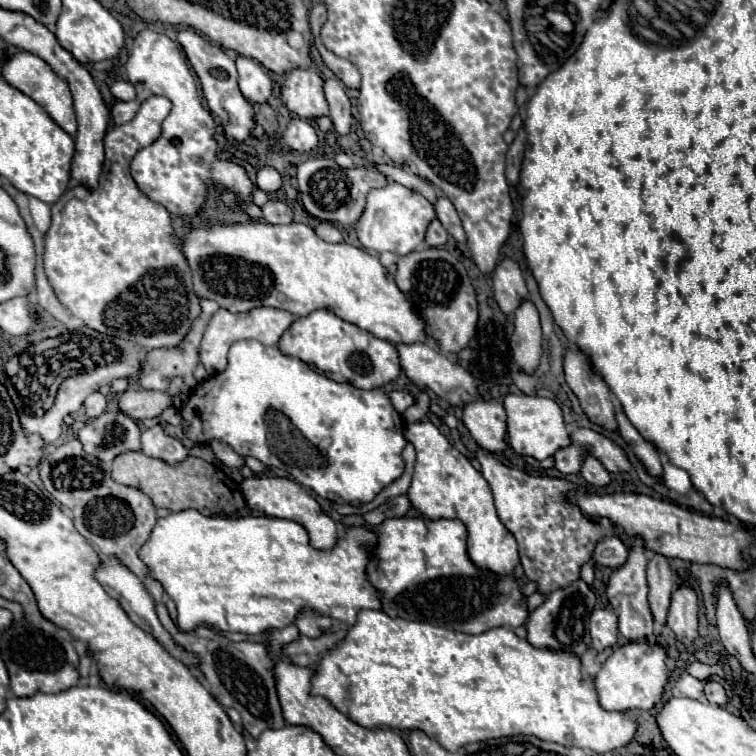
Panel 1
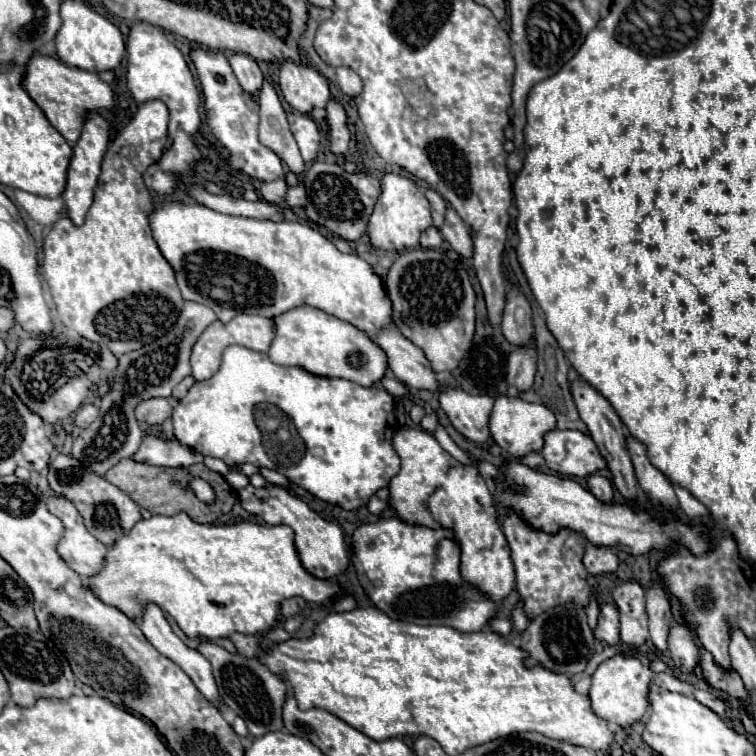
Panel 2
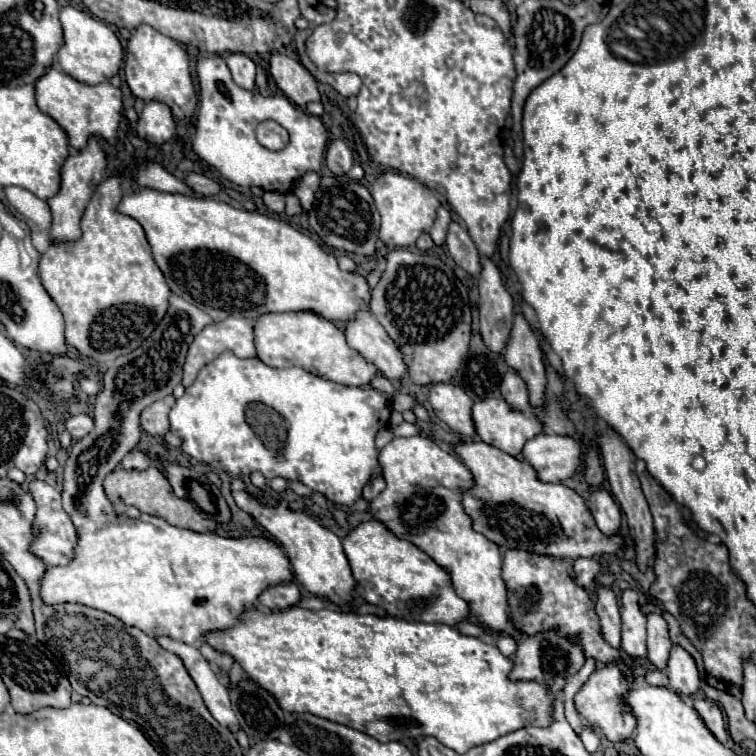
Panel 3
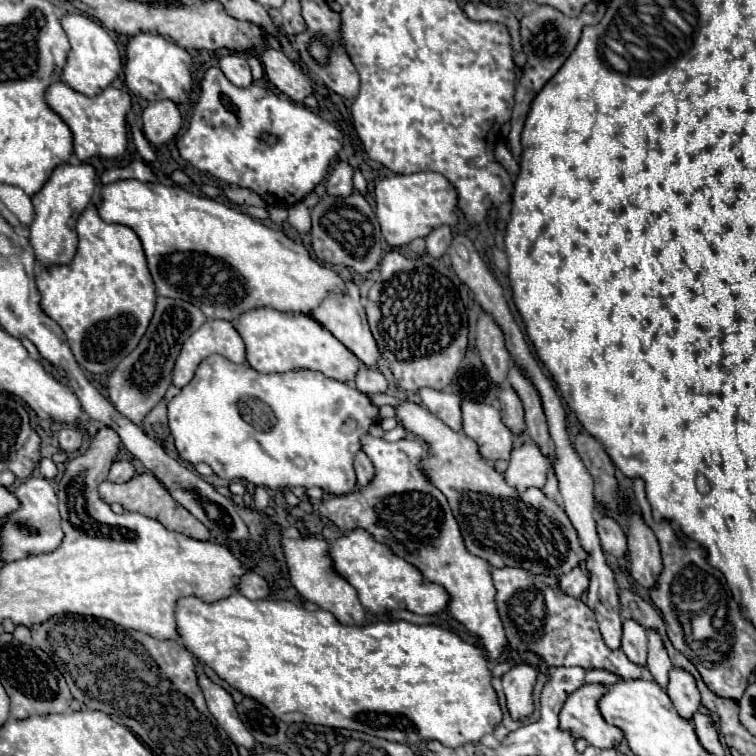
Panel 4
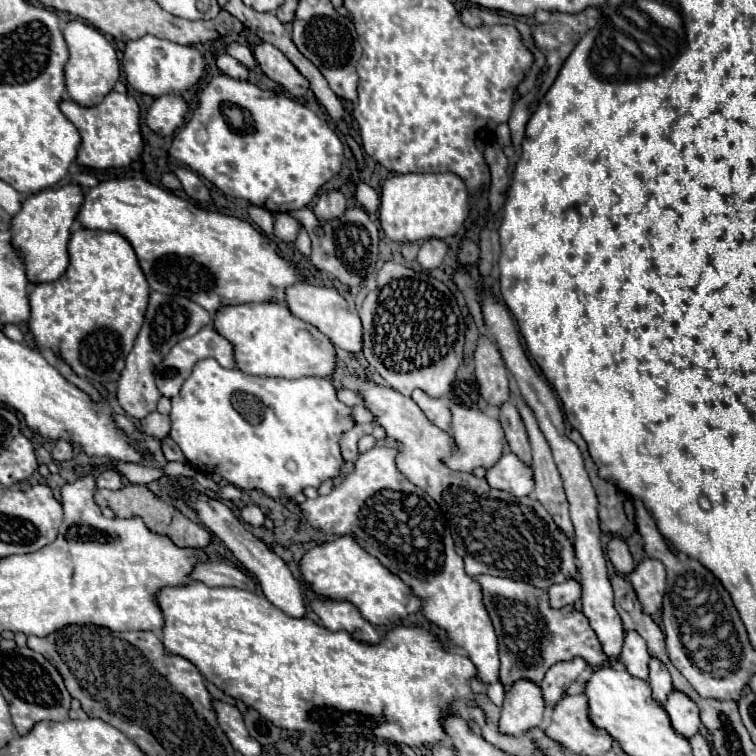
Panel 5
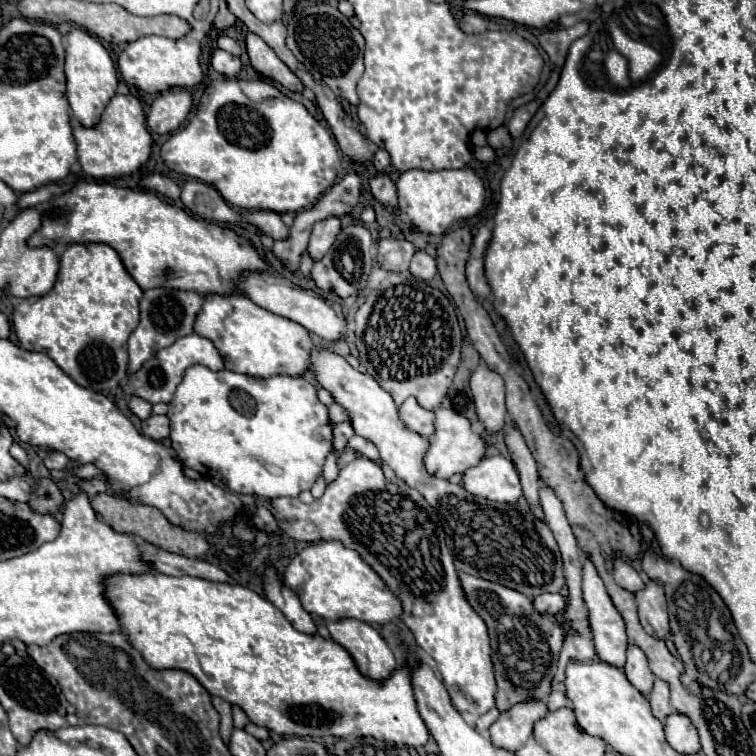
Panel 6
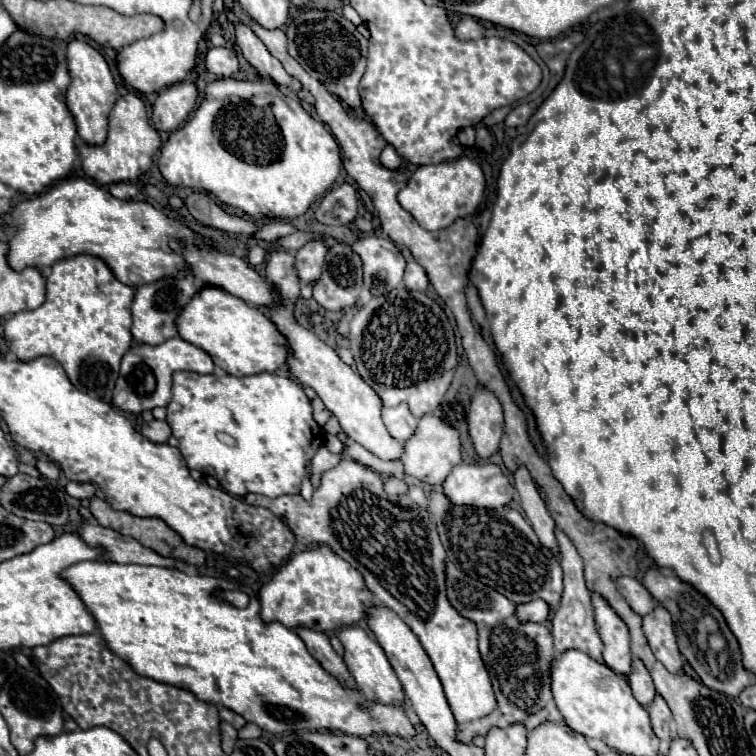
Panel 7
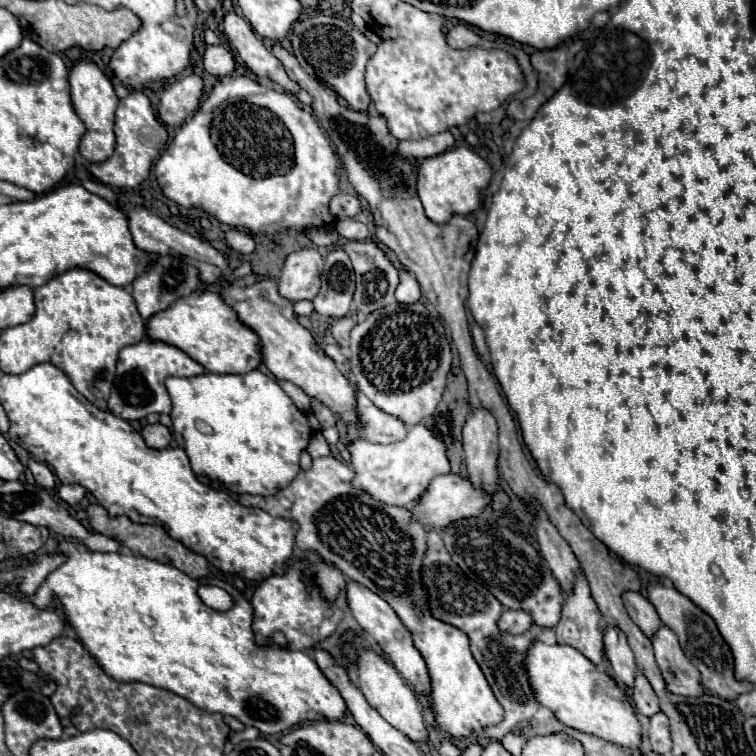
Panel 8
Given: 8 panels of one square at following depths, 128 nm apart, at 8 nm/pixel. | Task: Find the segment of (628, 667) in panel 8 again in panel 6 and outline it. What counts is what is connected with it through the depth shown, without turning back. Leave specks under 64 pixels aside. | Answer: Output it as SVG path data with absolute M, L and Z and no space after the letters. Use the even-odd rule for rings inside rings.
M584 554L582 556L582 592L584 592L584 602L588 608L588 620L590 620L590 630L592 630L592 642L596 648L596 654L602 662L608 662L612 666L622 668L624 660L626 660L626 646L628 646L628 638L624 632L624 620L620 620L620 612L616 612L606 586L602 582L602 578L596 572L596 566L592 564L590 556Z

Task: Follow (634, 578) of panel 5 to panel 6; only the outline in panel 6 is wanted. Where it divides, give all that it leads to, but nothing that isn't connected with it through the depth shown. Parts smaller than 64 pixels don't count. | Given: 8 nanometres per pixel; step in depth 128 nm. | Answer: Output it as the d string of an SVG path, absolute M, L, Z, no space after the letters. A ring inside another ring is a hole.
M646 580L644 588L634 592L640 624L650 636L666 638L670 626L668 626L668 612L666 612L666 598L664 598L664 586L658 580Z

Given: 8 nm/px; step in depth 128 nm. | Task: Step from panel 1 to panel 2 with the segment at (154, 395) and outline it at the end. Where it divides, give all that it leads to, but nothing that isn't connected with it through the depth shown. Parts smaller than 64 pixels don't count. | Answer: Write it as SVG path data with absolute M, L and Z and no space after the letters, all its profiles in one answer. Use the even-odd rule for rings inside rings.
M150 398L150 400L142 400L136 406L136 418L140 422L146 422L150 426L154 424L162 424L166 418L172 416L176 400L172 398Z

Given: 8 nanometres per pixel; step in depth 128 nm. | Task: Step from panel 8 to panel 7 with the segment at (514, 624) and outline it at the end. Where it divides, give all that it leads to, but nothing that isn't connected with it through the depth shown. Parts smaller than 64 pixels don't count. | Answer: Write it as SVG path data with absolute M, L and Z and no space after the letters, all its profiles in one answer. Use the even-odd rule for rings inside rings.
M532 600L526 604L520 604L516 608L516 616L520 616L520 620L532 620L532 622L546 622L550 614L550 606L544 600Z

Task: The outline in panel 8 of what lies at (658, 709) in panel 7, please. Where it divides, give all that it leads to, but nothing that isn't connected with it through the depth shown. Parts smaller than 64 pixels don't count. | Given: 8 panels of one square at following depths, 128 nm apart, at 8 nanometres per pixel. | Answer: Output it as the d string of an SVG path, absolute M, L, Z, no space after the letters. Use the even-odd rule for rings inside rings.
M658 712L648 718L648 738L650 738L654 752L658 752L658 754L670 752L670 748L672 748L670 724L668 724L668 716L664 712Z

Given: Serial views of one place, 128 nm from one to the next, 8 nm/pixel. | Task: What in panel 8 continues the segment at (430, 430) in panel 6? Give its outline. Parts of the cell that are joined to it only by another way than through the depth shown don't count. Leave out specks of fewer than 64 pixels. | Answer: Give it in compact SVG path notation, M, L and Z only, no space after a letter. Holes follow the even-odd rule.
M358 392L356 408L358 408L360 422L356 428L348 430L350 440L364 438L378 444L390 444L390 442L404 440L404 436L408 434L408 426L400 418L376 408L362 392Z

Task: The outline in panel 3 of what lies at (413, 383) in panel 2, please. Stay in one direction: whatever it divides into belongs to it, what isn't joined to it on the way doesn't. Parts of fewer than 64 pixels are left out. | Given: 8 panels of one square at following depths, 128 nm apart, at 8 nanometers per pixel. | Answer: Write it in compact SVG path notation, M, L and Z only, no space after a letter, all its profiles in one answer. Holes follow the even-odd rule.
M360 312L344 328L350 348L358 350L366 360L376 364L376 368L390 380L400 380L408 374L404 354L400 346L384 332L382 324L370 314Z

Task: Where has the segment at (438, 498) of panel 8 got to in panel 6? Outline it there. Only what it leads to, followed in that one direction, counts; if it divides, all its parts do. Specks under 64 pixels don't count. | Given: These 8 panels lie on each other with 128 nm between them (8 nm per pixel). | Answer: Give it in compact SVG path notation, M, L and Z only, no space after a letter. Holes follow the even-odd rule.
M488 456L476 468L464 472L464 488L476 496L496 502L514 504L522 496L520 476L512 460L504 456Z

